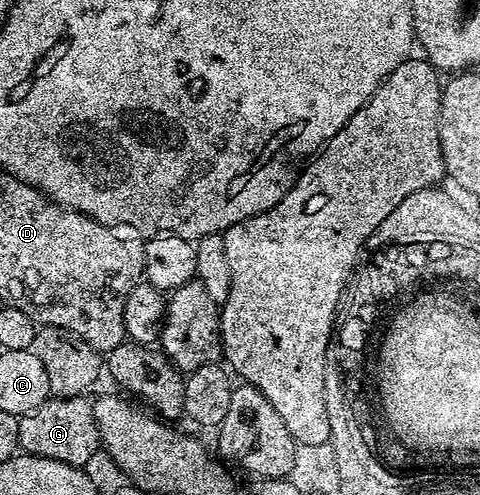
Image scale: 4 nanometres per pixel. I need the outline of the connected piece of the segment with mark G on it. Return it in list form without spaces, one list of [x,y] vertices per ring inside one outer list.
[[[82,395],[68,399],[52,397],[37,405],[37,409],[29,409],[29,413],[19,416],[19,446],[26,454],[83,469],[89,457],[101,447],[92,400]]]

